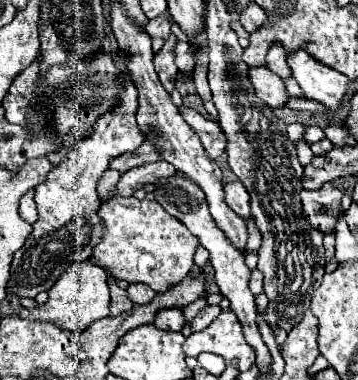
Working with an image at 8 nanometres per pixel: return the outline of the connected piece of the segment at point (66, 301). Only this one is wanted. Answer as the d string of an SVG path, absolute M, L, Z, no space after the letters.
M90 261L86 263L74 263L68 267L62 277L54 283L54 287L48 291L48 301L42 307L32 307L32 309L20 309L18 317L32 319L32 321L50 321L58 325L60 329L72 331L72 333L82 333L90 327L90 323L108 317L110 313L110 293L108 293L108 273L106 269L92 265Z

